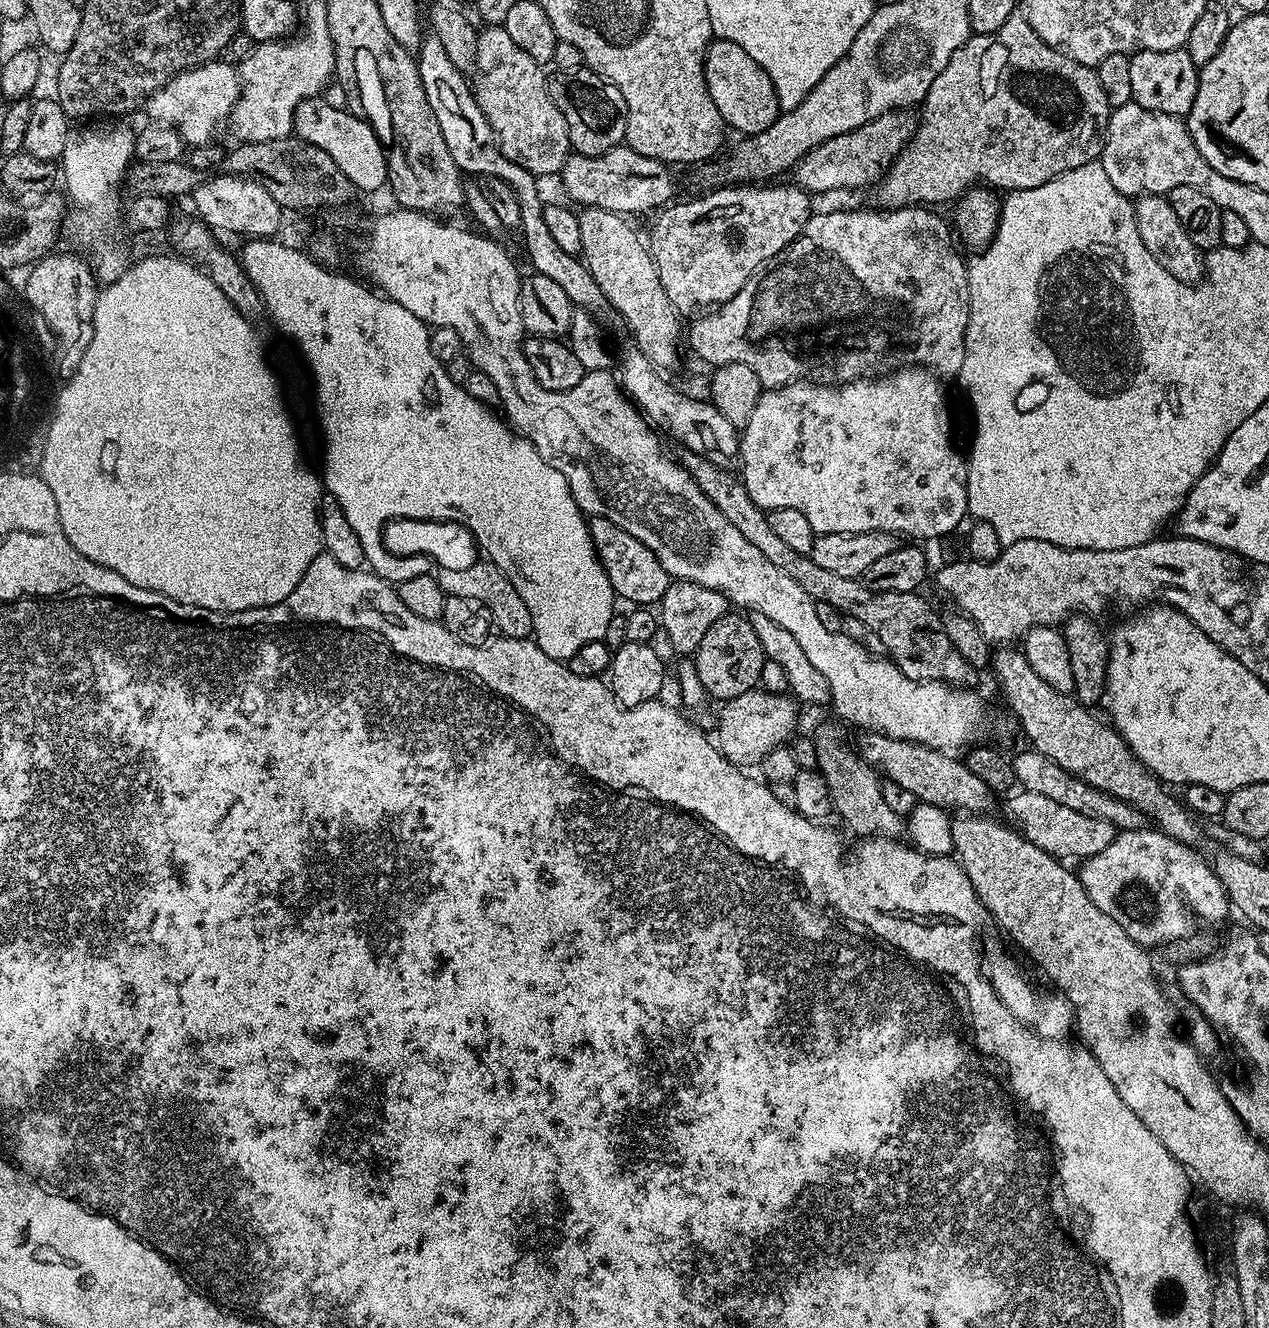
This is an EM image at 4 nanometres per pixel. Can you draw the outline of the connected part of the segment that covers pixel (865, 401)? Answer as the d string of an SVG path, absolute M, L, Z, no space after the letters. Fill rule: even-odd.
M908 366L903 370L896 370L893 376L884 376L881 380L864 380L868 378L852 378L844 384L841 388L831 388L828 384L807 384L807 379L801 378L794 380L790 384L783 384L781 388L770 388L761 391L758 398L758 404L754 406L754 411L750 413L750 422L746 422L746 426L740 432L740 454L738 457L738 475L744 481L746 486L746 494L750 494L750 498L765 512L770 513L774 510L782 510L789 508L790 510L802 510L802 514L806 514L806 519L810 521L810 526L818 534L862 534L863 532L895 532L901 538L907 538L912 542L924 542L920 540L936 540L939 536L948 536L956 527L959 526L963 520L968 516L968 466L962 452L952 445L952 420L948 417L948 404L944 401L944 388L939 379L931 371L922 369L918 366Z

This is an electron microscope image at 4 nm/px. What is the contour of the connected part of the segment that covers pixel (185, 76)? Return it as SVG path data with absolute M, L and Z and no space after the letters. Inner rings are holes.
M224 58L209 60L198 68L188 68L172 77L146 101L148 120L158 124L171 124L184 139L185 145L213 143L216 127L225 123L232 107L240 97L240 73L224 61Z

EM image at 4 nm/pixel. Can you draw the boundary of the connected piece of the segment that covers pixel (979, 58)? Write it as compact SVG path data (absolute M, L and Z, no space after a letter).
M1014 14L1006 22L1002 22L1002 26L996 32L985 36L973 34L968 37L963 46L954 50L950 62L946 62L946 70L942 70L942 74L938 74L938 78L934 78L926 98L922 101L922 107L918 112L916 133L912 135L912 141L897 154L896 161L875 185L875 207L887 210L909 206L940 206L936 204L944 204L947 200L949 202L955 201L977 182L992 190L1004 188L1005 193L1030 190L1034 186L1042 186L1046 182L1057 179L1067 172L1087 169L1091 165L1088 163L1091 160L1093 163L1099 157L1100 147L1104 144L1104 131L1108 125L1109 111L1110 105L1106 98L1106 90L1102 90L1102 82L1098 82L1095 67L1091 64L1078 62L1074 58L1054 50L1054 46L1042 42L1042 38L1038 38L1038 34L1034 34L1034 26L1030 26L1030 22L1023 14Z

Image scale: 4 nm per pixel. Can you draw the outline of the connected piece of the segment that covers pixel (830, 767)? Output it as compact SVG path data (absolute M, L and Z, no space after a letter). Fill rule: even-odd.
M824 724L814 732L817 769L826 778L835 815L837 817L840 815L848 823L849 830L860 832L856 834L861 837L899 837L902 832L902 816L900 818L899 814L884 801L884 788L880 785L881 777L876 769L860 757L859 751L853 745L852 748L848 745L843 730L839 728L841 725L836 724Z

